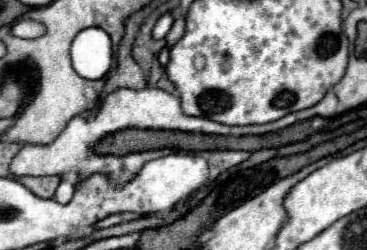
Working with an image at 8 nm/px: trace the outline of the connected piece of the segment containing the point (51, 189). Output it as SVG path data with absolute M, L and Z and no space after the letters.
M46 176L46 178L40 178L38 182L34 180L34 194L40 198L52 198L58 184L60 184L60 176Z

